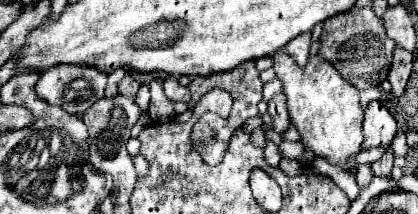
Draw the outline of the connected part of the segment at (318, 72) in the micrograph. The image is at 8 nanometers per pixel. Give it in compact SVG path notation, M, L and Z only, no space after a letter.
M278 50L272 56L272 62L276 76L284 84L290 122L300 132L300 142L306 150L314 152L314 158L324 158L332 166L346 170L346 162L362 152L364 112L360 108L358 88L336 74L336 68L320 56L310 58L306 66L298 66L286 52Z

